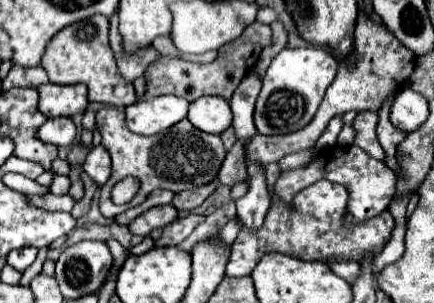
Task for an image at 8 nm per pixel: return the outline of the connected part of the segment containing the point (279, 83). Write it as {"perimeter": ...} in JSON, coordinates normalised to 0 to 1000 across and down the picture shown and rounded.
{"perimeter":[[[682,155],[650,162],[622,208],[608,281],[585,360],[585,413],[604,446],[650,446],[696,426],[719,399],[747,327],[751,294],[770,267],[779,234],[779,195],[747,162],[728,155]]]}

